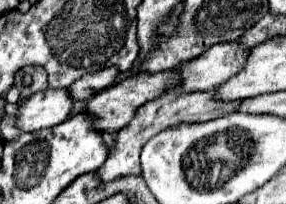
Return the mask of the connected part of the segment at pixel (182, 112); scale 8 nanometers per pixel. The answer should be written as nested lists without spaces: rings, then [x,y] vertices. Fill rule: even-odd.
[[[177,87],[177,89],[171,89],[169,93],[163,93],[161,97],[153,99],[147,105],[143,105],[141,109],[137,109],[135,119],[119,131],[119,135],[115,139],[115,149],[111,149],[107,161],[99,169],[99,177],[103,181],[111,181],[111,179],[117,179],[123,175],[139,175],[141,173],[139,153],[153,135],[157,135],[159,131],[173,127],[181,121],[209,121],[213,117],[225,115],[225,113],[237,109],[237,105],[241,105],[241,101],[213,101],[213,89],[187,93],[183,87]]]

